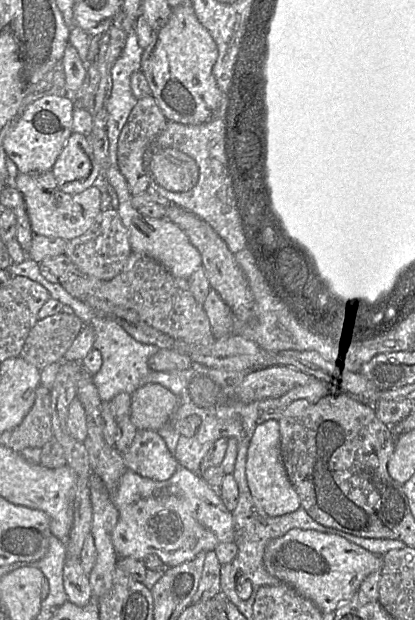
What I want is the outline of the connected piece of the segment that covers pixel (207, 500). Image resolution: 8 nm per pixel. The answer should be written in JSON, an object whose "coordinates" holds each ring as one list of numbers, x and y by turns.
{"coordinates":[[179,465,173,476,165,481,142,477,127,470,121,477,111,501,118,510,118,522,111,533,112,544,119,558,132,557,143,560,149,554,156,554,166,568,190,561,200,552,213,551,223,542,234,542,233,514,224,505,218,490,212,489,199,474]]}

